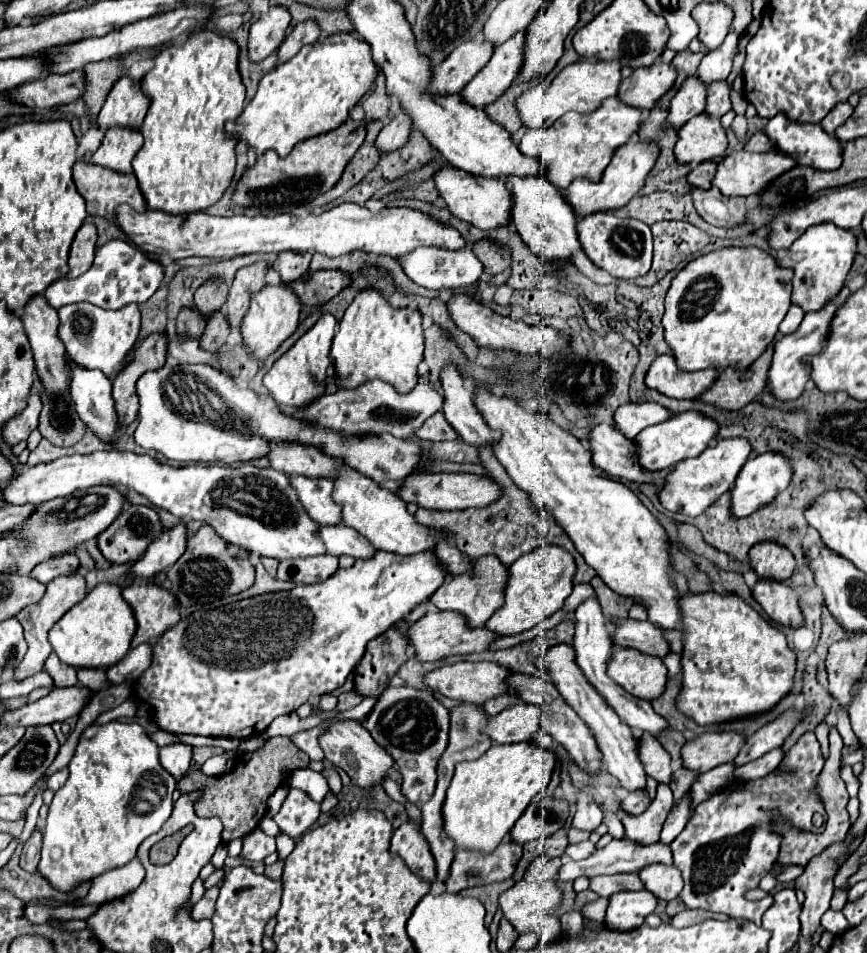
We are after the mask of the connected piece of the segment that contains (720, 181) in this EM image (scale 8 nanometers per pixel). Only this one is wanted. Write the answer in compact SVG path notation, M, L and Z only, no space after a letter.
M768 150L762 154L754 152L732 152L718 162L712 186L720 188L726 196L750 196L758 194L770 178L784 174L784 170L796 166L794 158L780 154L778 150Z

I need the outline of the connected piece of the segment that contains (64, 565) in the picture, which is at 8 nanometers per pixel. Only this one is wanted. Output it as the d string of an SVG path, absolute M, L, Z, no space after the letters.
M68 552L68 554L60 554L60 556L54 556L46 562L40 562L32 568L30 576L42 584L48 584L50 580L54 580L56 576L64 576L64 574L70 574L74 572L76 568L80 566L78 558L74 552Z

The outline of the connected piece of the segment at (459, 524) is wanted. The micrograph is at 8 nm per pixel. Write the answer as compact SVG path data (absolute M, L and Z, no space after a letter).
M478 447L477 451L484 468L488 470L488 474L496 476L496 480L504 486L504 496L486 508L468 508L468 510L456 510L456 512L418 508L418 512L414 516L424 526L430 526L436 530L440 530L440 528L448 530L452 534L458 550L468 554L470 560L478 560L480 556L494 554L506 566L510 566L522 554L534 550L536 546L542 546L546 542L550 514L546 514L544 510L540 512L540 508L532 502L532 498L524 490L520 490L516 484L512 484L512 480L508 480L508 474L502 465L498 464L498 460L493 455L492 447Z

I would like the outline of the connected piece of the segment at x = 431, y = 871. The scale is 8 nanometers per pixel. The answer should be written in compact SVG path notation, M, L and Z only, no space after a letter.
M404 822L398 830L394 830L390 852L400 856L416 876L428 882L436 880L434 856L426 838L414 822Z

